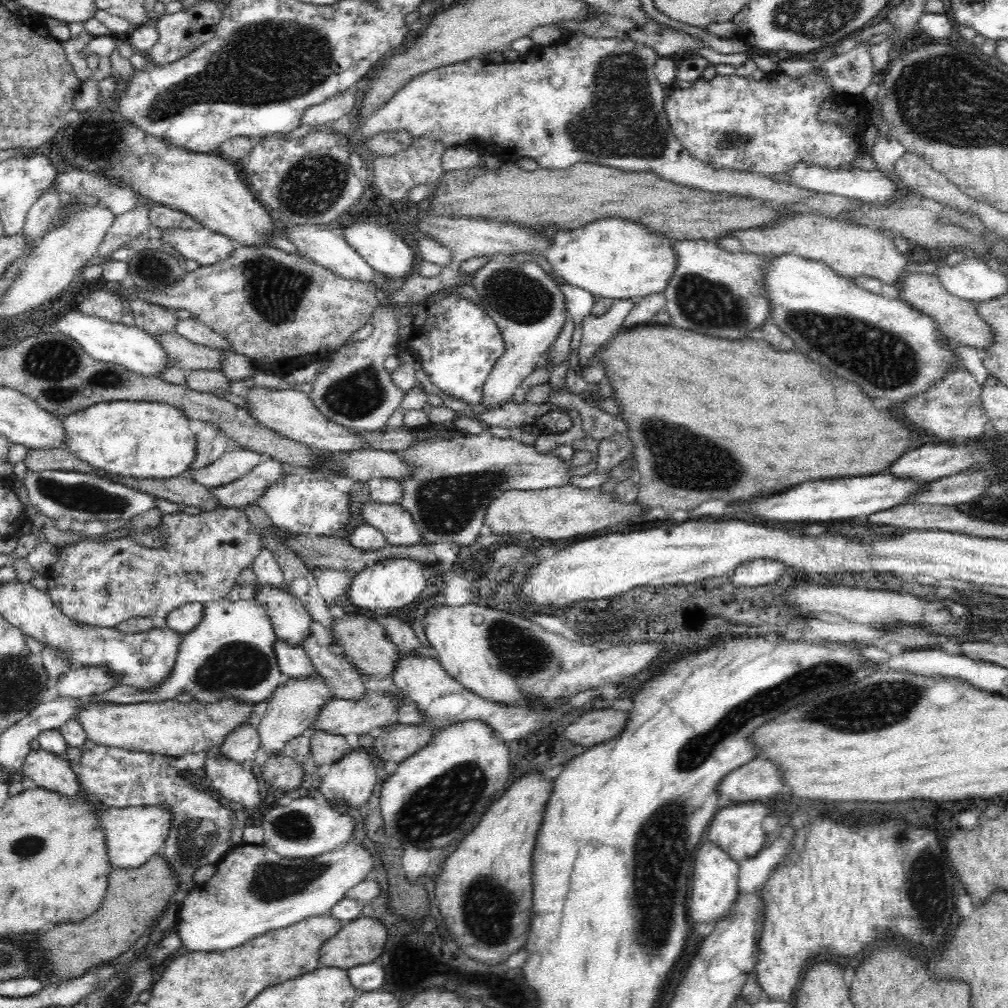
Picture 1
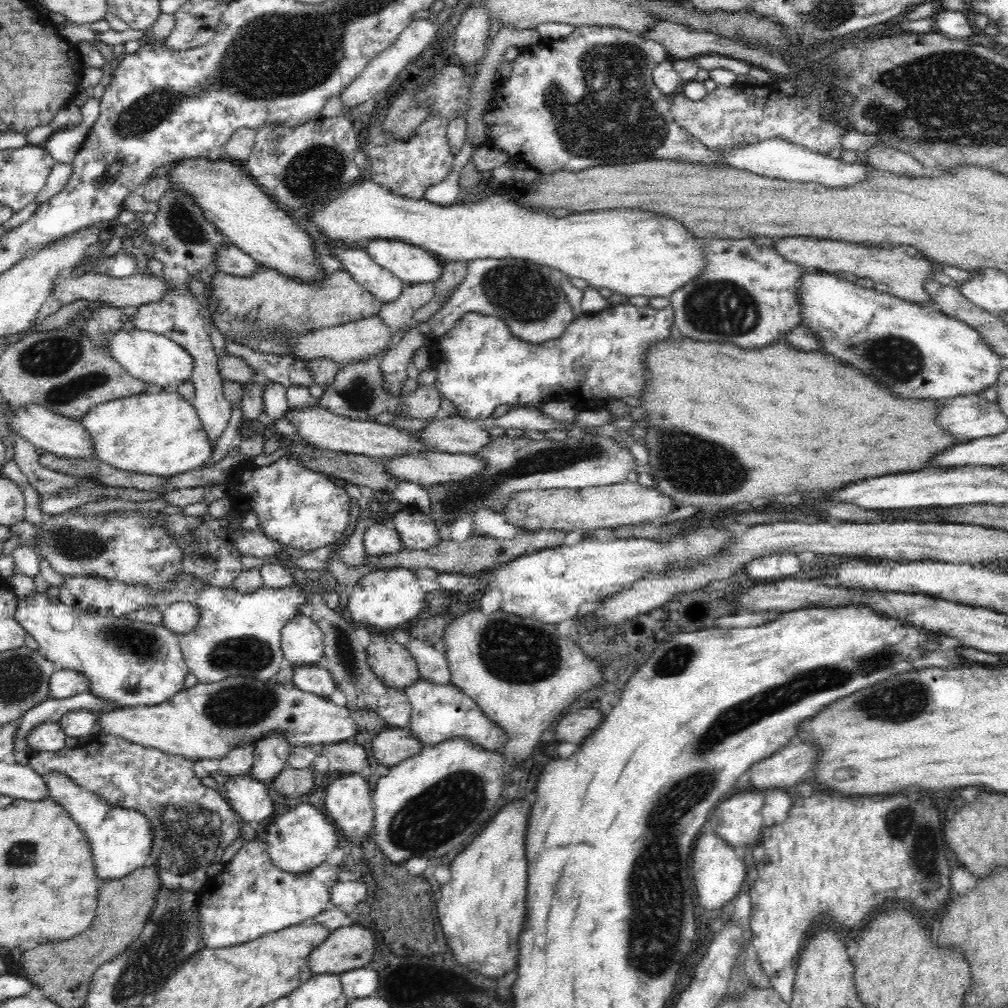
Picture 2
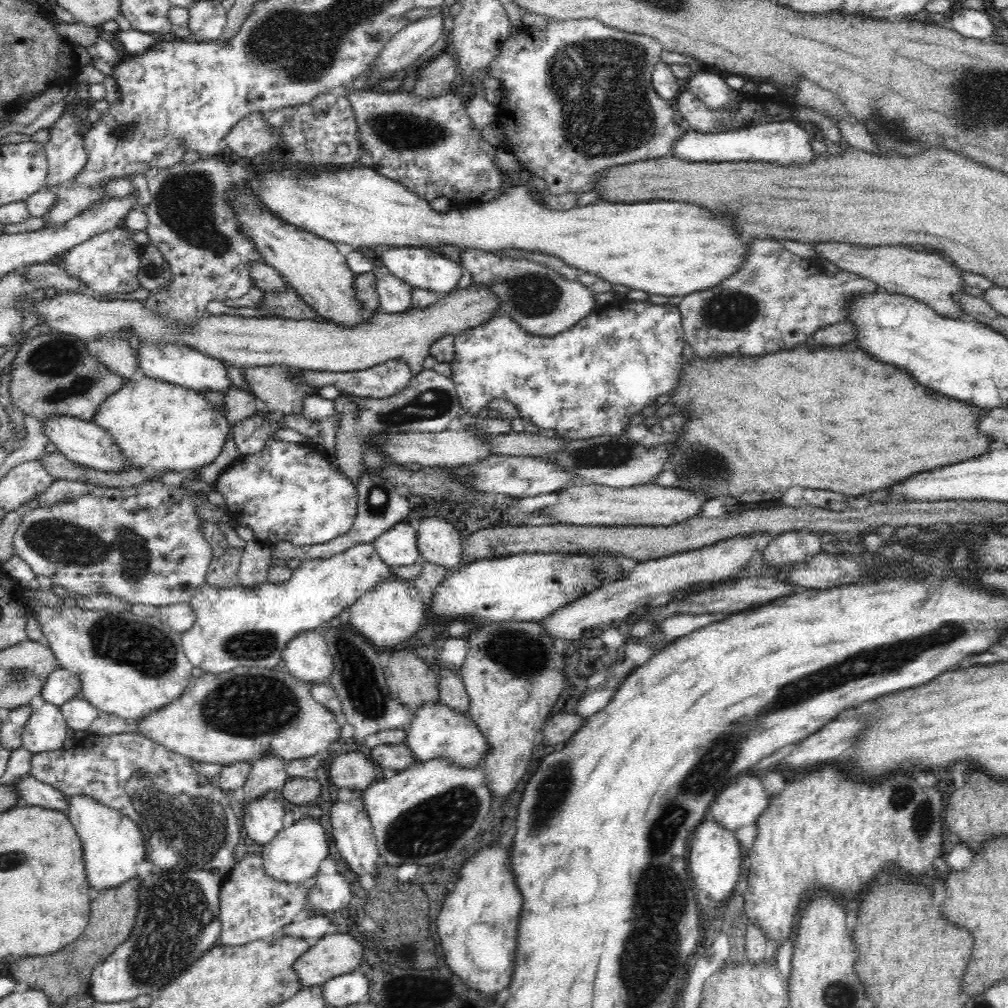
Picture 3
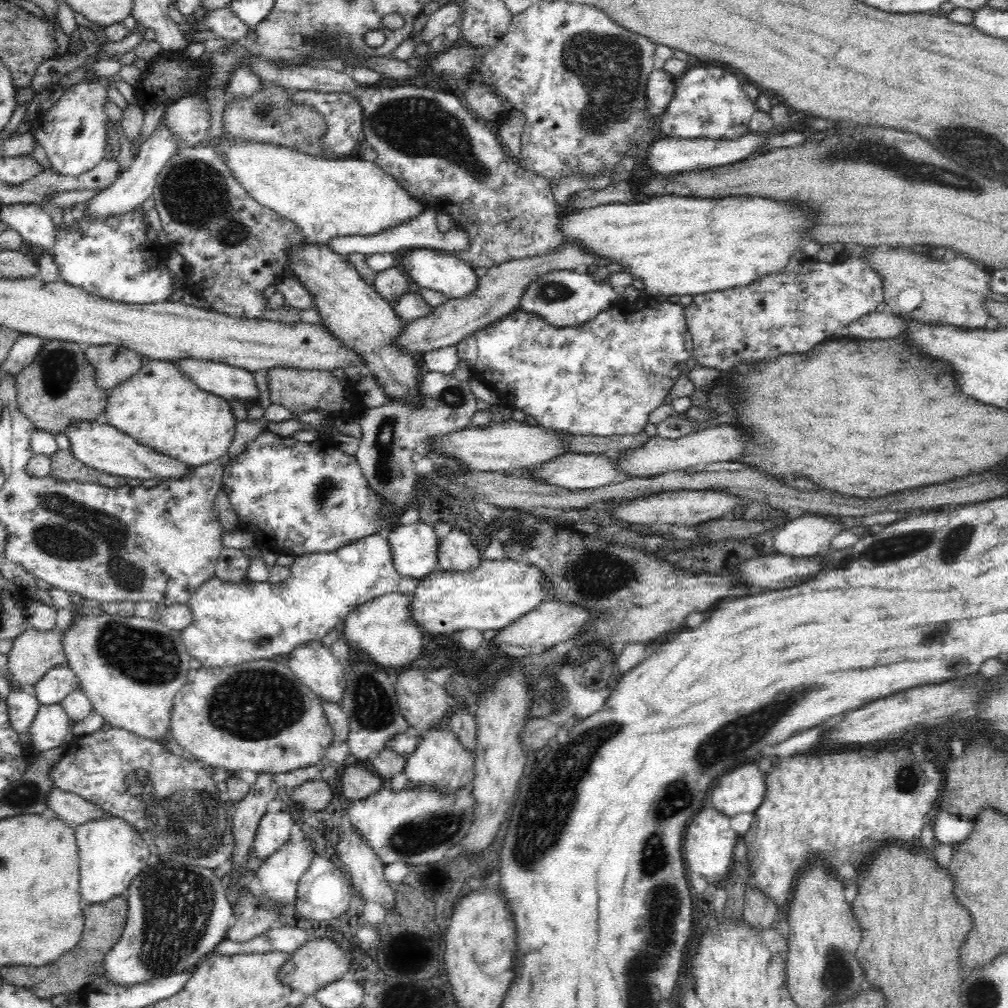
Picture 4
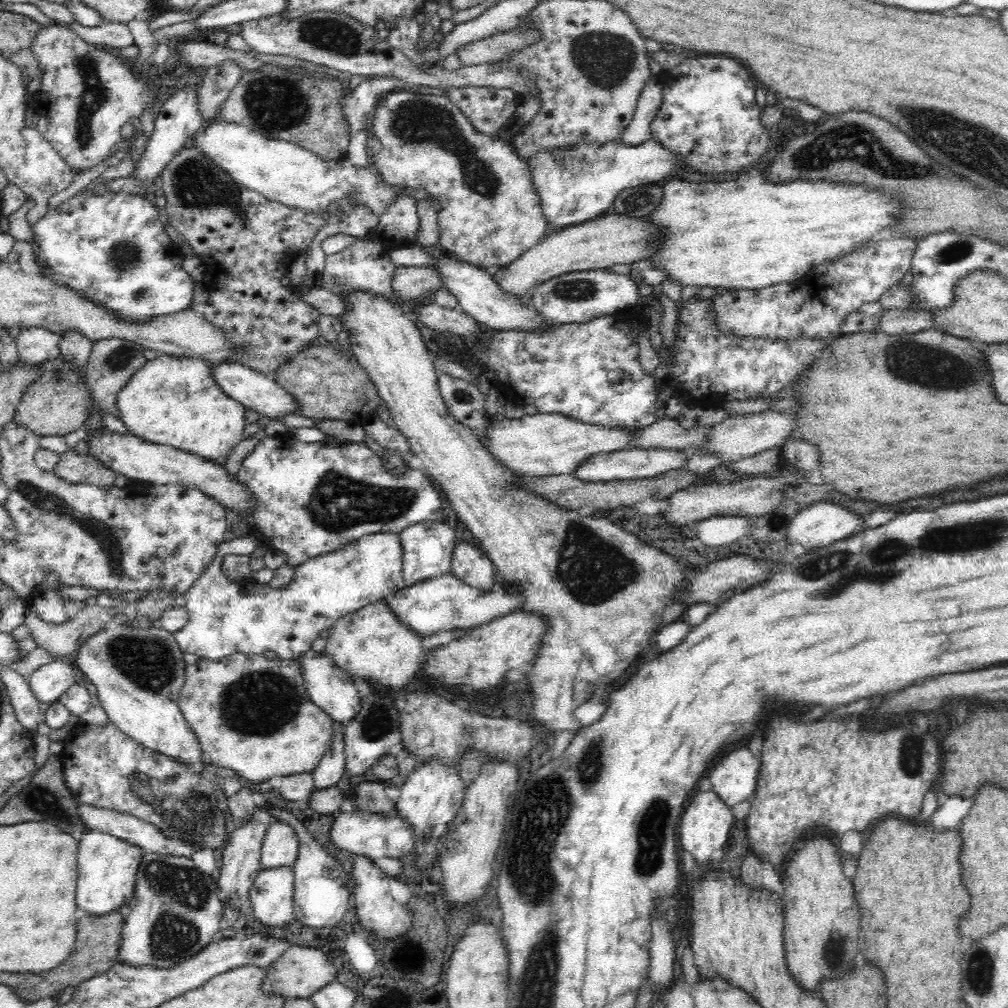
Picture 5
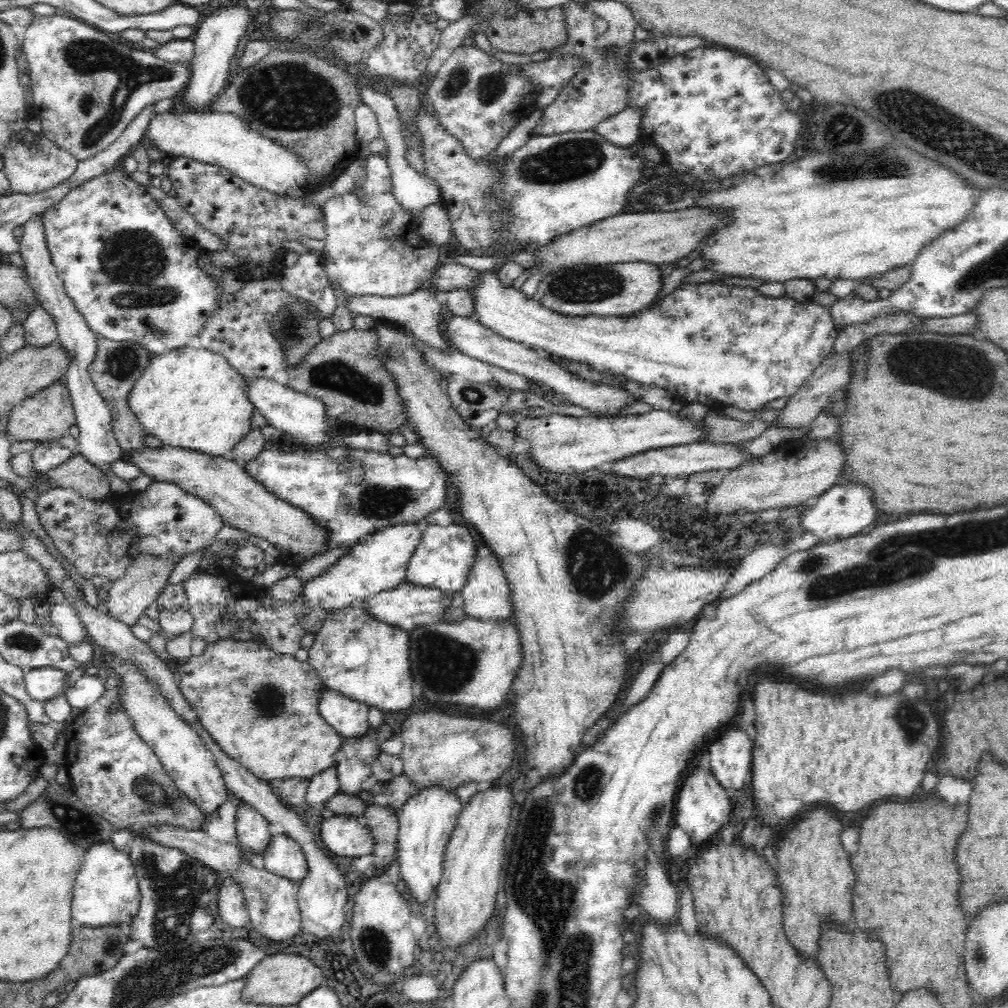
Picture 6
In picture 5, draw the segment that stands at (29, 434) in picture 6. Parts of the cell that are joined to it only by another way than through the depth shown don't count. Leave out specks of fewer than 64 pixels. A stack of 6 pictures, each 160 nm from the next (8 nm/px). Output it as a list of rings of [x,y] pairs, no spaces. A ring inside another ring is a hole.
[[[60,353],[40,363],[37,374],[39,378],[27,387],[20,398],[13,422],[24,426],[24,429],[28,429],[38,438],[49,435],[64,437],[84,426],[92,416],[95,406],[92,392],[86,380],[82,379],[78,367],[62,358]]]

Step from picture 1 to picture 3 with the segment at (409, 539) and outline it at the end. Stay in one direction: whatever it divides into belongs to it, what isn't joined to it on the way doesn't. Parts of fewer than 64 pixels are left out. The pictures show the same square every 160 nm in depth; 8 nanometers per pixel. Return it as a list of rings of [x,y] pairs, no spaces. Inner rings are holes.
[[[426,517],[420,518],[414,529],[420,559],[450,570],[459,567],[462,537],[451,523],[438,517]]]

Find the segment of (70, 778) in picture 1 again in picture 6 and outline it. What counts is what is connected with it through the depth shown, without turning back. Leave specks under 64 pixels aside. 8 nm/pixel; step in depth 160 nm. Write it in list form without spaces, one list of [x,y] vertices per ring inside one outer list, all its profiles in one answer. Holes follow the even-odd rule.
[[[110,840],[85,850],[75,884],[71,912],[76,925],[98,928],[130,923],[139,910],[140,890],[130,850],[118,850]]]

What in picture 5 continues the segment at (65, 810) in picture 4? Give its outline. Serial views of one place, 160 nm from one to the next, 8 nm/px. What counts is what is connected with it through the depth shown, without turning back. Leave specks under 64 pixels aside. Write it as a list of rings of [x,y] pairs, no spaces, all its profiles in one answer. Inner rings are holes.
[[[76,801],[74,805],[76,805],[74,814],[78,813],[78,815],[80,815],[78,819],[82,819],[82,823],[84,823],[87,830],[98,830],[116,835],[120,840],[125,840],[139,847],[147,854],[148,852],[156,852],[156,854],[172,854],[172,856],[190,856],[190,854],[194,854],[201,850],[201,848],[195,848],[190,842],[168,838],[162,835],[154,825],[148,824],[146,821],[140,820],[135,816],[116,812],[114,810],[95,808],[95,806],[82,804],[79,801]]]

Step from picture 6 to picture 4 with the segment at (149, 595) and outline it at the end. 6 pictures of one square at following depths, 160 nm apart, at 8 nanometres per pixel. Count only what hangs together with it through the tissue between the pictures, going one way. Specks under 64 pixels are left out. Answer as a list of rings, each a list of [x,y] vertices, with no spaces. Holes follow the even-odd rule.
[[[30,623],[27,626],[26,632],[12,640],[12,649],[3,669],[10,691],[35,686],[52,667],[66,663],[60,641],[62,630],[40,632]]]

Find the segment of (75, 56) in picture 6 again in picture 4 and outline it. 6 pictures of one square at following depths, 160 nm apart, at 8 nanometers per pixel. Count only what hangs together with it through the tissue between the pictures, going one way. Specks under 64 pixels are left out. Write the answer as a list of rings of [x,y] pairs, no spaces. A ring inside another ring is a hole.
[[[82,82],[68,90],[45,114],[35,121],[36,140],[46,151],[50,170],[57,175],[78,176],[92,170],[104,156],[108,118],[102,104],[108,100],[106,86],[100,82]]]

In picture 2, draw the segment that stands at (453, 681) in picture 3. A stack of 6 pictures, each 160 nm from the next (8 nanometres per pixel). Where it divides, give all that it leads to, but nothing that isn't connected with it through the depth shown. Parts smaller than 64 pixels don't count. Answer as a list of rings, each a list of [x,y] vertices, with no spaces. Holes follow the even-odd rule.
[[[406,631],[406,635],[408,640],[404,647],[415,659],[419,676],[436,684],[450,684],[450,671],[445,656],[426,641],[418,639],[414,633]]]

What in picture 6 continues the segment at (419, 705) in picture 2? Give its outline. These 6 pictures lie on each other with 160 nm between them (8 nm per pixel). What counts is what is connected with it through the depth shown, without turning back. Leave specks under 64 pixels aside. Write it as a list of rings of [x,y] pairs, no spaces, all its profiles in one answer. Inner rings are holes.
[[[433,785],[416,789],[396,811],[399,832],[397,836],[400,875],[410,888],[412,896],[422,904],[436,890],[442,875],[443,857],[449,838],[462,810],[462,801],[454,788]]]

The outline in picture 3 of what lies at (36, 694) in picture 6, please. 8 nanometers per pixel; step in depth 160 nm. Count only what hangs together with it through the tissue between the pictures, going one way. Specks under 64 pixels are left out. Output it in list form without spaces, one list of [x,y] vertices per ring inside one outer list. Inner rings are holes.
[[[59,667],[52,671],[41,690],[41,695],[47,703],[59,707],[68,699],[80,696],[81,680],[72,672]]]

